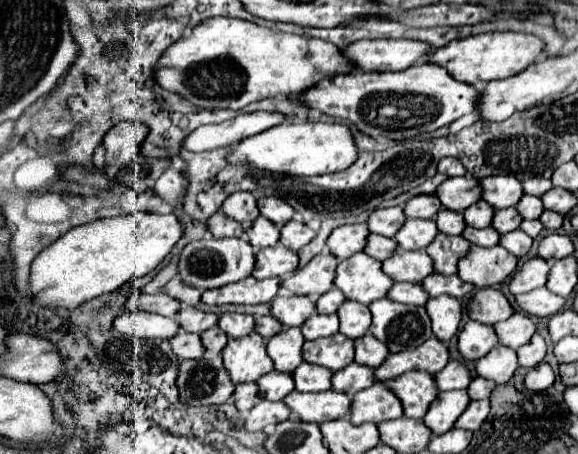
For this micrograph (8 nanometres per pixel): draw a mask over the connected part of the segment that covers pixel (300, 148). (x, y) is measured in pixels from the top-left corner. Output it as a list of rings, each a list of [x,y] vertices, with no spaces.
[[[287,122],[273,126],[261,134],[249,136],[237,144],[229,154],[233,164],[249,164],[271,172],[283,172],[293,176],[317,176],[333,174],[349,168],[357,160],[357,144],[349,126],[337,122]]]

